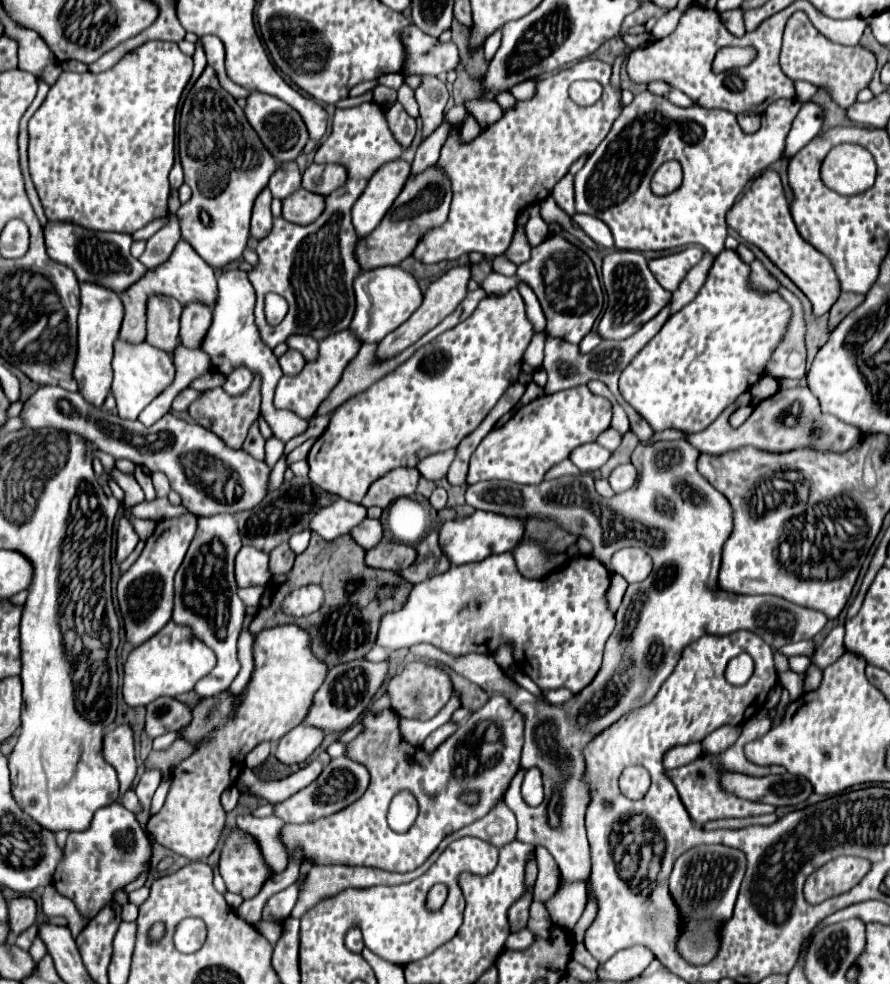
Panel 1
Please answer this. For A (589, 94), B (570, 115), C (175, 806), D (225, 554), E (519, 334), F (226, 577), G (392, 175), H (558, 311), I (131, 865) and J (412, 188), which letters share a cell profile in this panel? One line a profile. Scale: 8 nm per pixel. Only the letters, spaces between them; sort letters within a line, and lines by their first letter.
A
B
C
D F
E
G
H
I
J

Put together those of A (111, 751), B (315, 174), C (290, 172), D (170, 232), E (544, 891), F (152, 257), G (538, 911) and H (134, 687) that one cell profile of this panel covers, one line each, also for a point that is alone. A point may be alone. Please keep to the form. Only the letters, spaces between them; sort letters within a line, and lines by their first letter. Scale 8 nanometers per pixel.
A
B
C
D F
E
G
H

